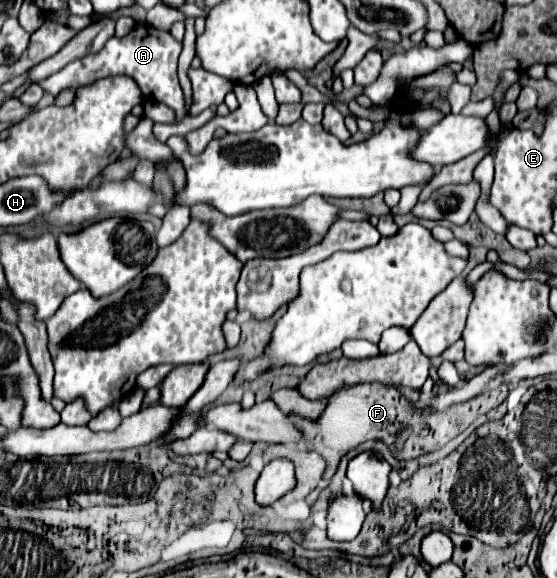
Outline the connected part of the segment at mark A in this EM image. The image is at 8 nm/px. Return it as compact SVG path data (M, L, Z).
M136 24L136 28L128 36L124 36L122 40L110 38L106 42L106 46L102 48L102 52L70 62L66 68L50 76L50 80L44 80L40 86L44 90L48 90L52 96L56 96L62 88L88 86L100 78L106 78L106 76L126 74L138 82L146 100L156 100L156 102L166 104L168 108L172 108L176 112L178 122L182 122L186 118L184 92L182 92L178 76L176 76L176 64L178 64L180 52L182 52L182 44L176 42L170 36L170 32L162 32L162 30L158 32L150 24L144 24L144 26Z

